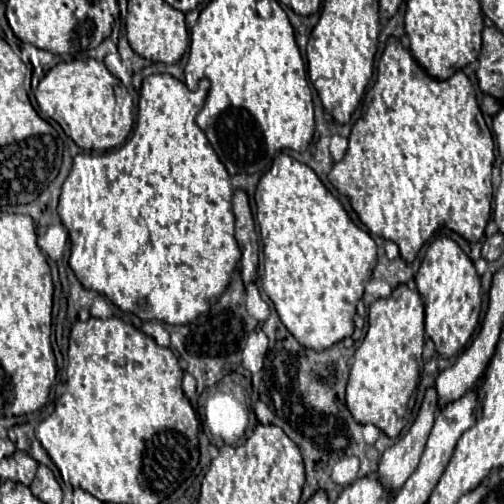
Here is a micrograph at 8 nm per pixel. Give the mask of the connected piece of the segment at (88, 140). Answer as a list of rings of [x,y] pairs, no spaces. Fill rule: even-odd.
[[[86,58],[86,60],[74,60],[70,64],[62,62],[58,66],[54,66],[38,84],[36,88],[36,102],[40,106],[40,112],[42,116],[48,116],[48,118],[54,118],[62,130],[84,150],[110,150],[110,148],[116,148],[120,146],[128,134],[132,132],[132,126],[134,126],[134,102],[132,96],[128,94],[126,86],[108,72],[108,68],[102,64],[102,62],[96,62],[94,58]],[[116,86],[122,86],[122,98],[116,94]]]

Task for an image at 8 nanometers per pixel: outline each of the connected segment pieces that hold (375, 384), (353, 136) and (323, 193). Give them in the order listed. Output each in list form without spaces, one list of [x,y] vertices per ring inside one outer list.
[[[400,284],[386,300],[374,300],[368,310],[368,332],[354,354],[346,386],[346,406],[360,424],[374,424],[386,436],[396,438],[410,420],[410,400],[418,386],[418,362],[414,352],[424,348],[424,302],[418,292]]]
[[[388,38],[378,64],[378,78],[364,98],[362,116],[352,126],[348,140],[348,152],[342,162],[332,166],[328,180],[342,196],[348,196],[368,232],[398,244],[406,264],[412,264],[420,248],[442,230],[452,230],[470,244],[484,236],[492,210],[490,178],[494,166],[494,140],[478,108],[474,88],[464,72],[456,72],[448,80],[434,80],[414,62],[398,38]]]
[[[280,154],[272,168],[260,178],[254,200],[264,255],[260,286],[272,300],[282,324],[304,348],[310,350],[326,350],[328,346],[352,336],[356,302],[362,298],[364,286],[372,276],[372,266],[376,262],[376,242],[372,236],[350,220],[340,200],[324,188],[310,166],[286,154]]]

